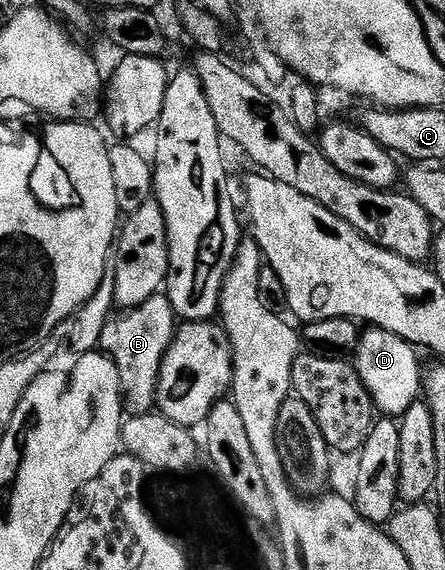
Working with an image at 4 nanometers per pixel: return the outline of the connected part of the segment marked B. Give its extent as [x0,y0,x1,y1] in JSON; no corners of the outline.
[99,292,179,418]

